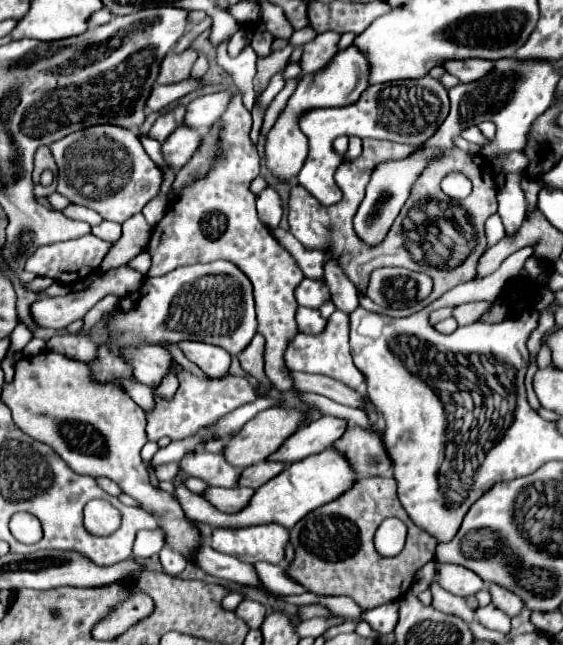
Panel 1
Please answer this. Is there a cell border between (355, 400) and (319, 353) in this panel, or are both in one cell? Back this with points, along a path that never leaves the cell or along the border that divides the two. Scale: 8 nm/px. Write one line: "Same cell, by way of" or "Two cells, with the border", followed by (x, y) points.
Two cells, with the border (286, 368), (292, 369), (294, 372), (314, 373), (332, 377), (350, 386), (351, 389), (356, 390)

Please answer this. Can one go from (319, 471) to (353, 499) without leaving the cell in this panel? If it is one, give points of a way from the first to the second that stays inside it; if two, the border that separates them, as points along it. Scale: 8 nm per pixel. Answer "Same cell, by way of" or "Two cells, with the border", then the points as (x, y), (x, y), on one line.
Two cells, with the border (309, 514), (321, 507), (321, 505), (326, 505), (337, 499), (337, 497), (342, 496), (343, 493), (346, 493), (347, 489), (354, 485), (356, 476)

